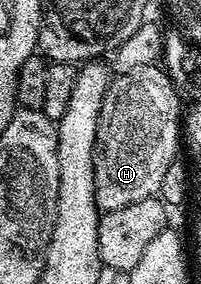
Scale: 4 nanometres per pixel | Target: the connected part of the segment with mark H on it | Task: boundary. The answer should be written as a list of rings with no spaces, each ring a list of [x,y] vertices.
[[[158,64],[115,75],[100,106],[94,153],[94,193],[102,212],[157,197],[164,173],[179,159],[180,104],[175,81]]]

